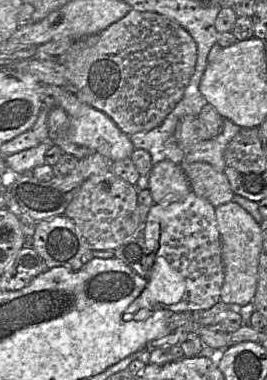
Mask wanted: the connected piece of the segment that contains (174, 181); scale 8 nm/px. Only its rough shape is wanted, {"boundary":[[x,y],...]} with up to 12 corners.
{"boundary":[[153,165],[154,203],[181,201],[192,191],[181,165]]}

